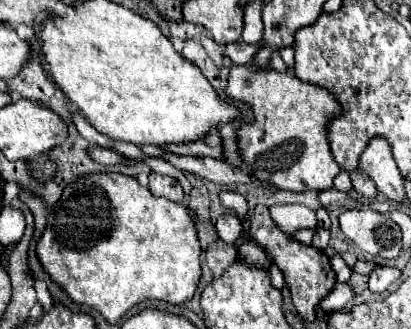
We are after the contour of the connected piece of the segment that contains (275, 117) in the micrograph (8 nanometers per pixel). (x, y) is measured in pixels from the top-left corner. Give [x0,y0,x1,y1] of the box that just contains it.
[226,66,342,192]

